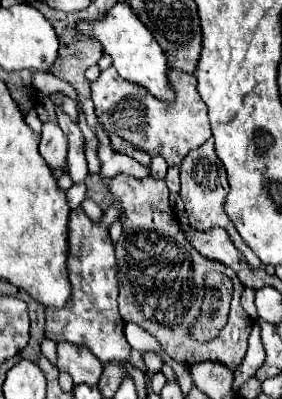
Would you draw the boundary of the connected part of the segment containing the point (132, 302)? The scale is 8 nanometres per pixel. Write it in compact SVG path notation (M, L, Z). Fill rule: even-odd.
M118 173L118 175L114 175L112 179L110 179L110 183L108 183L108 191L110 191L110 195L120 203L120 207L122 207L122 219L120 219L120 223L122 223L122 237L120 237L120 241L116 243L116 259L118 259L118 285L120 285L120 295L118 295L118 305L120 305L120 315L122 315L122 319L126 321L126 323L136 323L136 325L140 325L144 331L148 331L150 335L154 335L158 341L160 341L160 345L162 345L162 349L166 351L166 355L170 357L170 359L174 359L174 361L178 361L180 365L196 365L196 363L202 363L202 361L206 361L206 359L210 359L210 361L216 361L216 363L220 363L220 365L226 365L228 369L238 369L238 365L240 365L240 361L242 361L242 357L244 357L244 353L246 353L246 345L248 345L248 335L250 335L250 329L252 329L252 321L250 321L250 317L246 315L246 311L240 307L240 295L242 295L242 285L240 285L240 281L238 281L238 277L236 277L236 273L232 273L232 269L226 269L226 265L220 265L218 261L212 261L212 259L206 259L204 255L200 255L196 249L192 249L192 245L190 245L190 241L186 239L186 235L184 235L184 231L182 231L182 227L178 225L178 217L176 217L176 213L174 213L174 209L170 207L170 201L168 201L168 187L166 187L166 183L164 183L164 179L152 179L152 177L144 177L144 179L136 179L136 177L130 177L130 175L122 175L122 173ZM210 269L216 269L216 271L224 271L226 269L226 275L228 275L228 279L232 279L232 285L234 285L233 297L231 301L230 307L230 319L228 319L228 323L226 323L226 327L220 331L220 335L216 337L216 339L212 339L212 341L208 341L208 343L200 343L200 341L196 341L196 339L192 339L192 335L188 333L190 331L190 327L192 327L192 323L196 321L196 317L200 315L200 307L196 307L196 303L194 303L194 291L196 289L202 289L204 287L204 279L206 279L206 275L210 273Z

